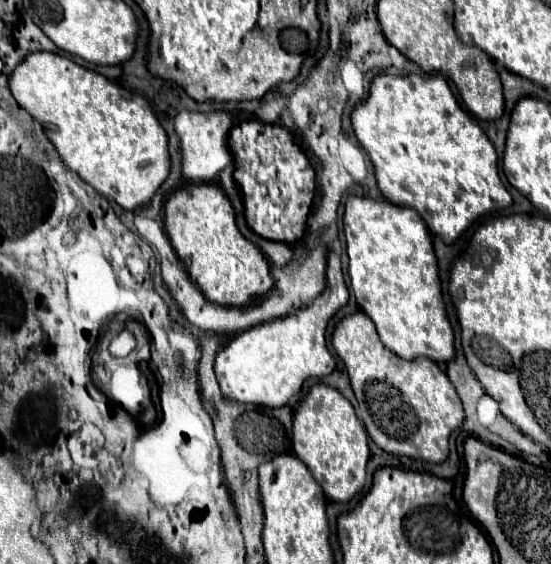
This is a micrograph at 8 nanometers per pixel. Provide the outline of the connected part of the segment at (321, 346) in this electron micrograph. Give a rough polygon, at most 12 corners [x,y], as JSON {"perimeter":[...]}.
{"perimeter":[[337,254],[305,308],[257,324],[215,360],[229,400],[285,406],[335,370],[325,340],[349,290]]}

